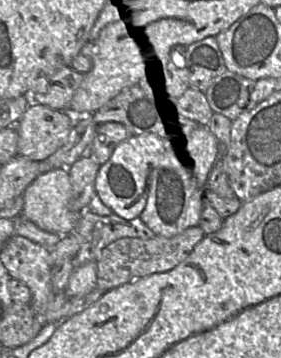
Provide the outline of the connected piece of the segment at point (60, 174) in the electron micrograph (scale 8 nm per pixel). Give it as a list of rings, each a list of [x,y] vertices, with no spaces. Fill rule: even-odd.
[[[58,168],[41,173],[24,190],[22,197],[24,205],[21,215],[41,230],[60,236],[68,235],[75,230],[80,212],[72,209],[72,188],[66,168]]]

